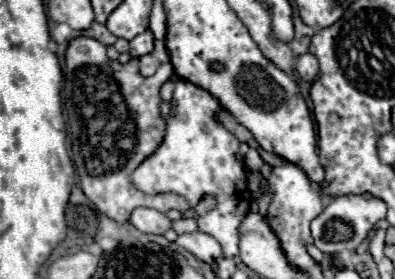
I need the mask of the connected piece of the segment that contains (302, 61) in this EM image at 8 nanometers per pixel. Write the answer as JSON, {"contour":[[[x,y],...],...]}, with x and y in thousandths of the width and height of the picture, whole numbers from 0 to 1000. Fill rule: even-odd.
{"contour":[[[777,186],[777,194],[762,194],[762,201],[752,208],[747,251],[752,251],[752,272],[757,272],[762,287],[792,294],[797,272],[803,272],[803,258],[808,258],[808,222],[803,222],[803,208],[797,208],[792,194],[782,194],[782,186]]]}

